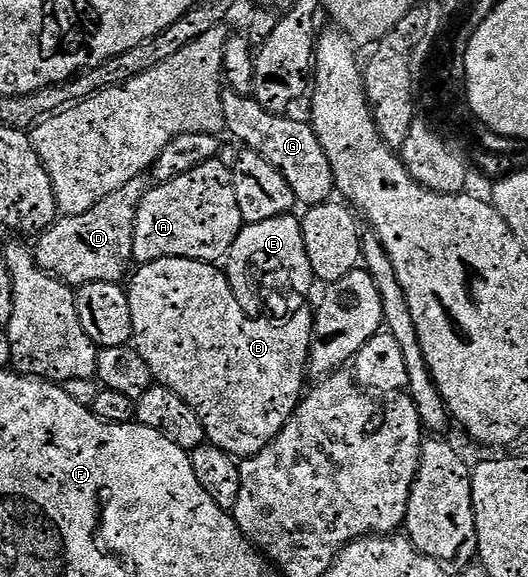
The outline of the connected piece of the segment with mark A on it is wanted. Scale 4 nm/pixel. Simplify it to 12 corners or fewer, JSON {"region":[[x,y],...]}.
{"region":[[214,157],[150,186],[133,259],[224,260],[243,226]]}

